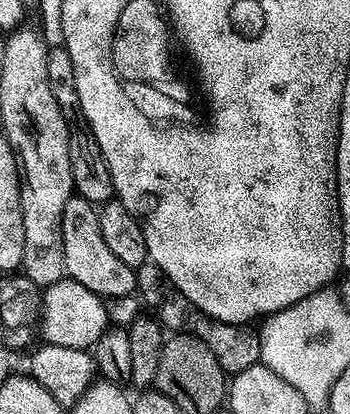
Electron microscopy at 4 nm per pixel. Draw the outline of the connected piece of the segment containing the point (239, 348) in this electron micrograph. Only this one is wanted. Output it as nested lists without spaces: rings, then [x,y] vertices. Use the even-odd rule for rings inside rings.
[[[144,262],[136,271],[137,285],[140,293],[145,293],[146,300],[157,302],[162,297],[161,303],[158,304],[157,311],[155,311],[162,327],[169,332],[190,334],[199,340],[203,340],[203,344],[207,344],[207,348],[211,348],[215,360],[219,360],[219,368],[223,368],[226,376],[238,374],[243,372],[243,368],[251,368],[260,363],[261,336],[252,325],[240,322],[224,322],[211,317],[209,314],[204,314],[199,307],[191,304],[191,300],[187,300],[187,296],[178,294],[172,288],[167,289],[167,282],[161,269],[153,262]]]

